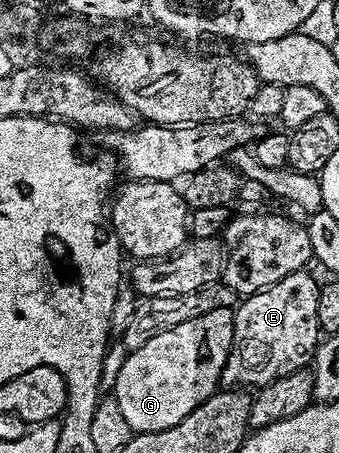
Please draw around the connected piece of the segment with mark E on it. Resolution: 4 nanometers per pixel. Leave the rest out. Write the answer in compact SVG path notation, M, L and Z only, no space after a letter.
M303 269L296 273L292 273L288 277L276 281L276 285L266 287L262 291L257 291L254 295L245 296L245 298L237 304L236 310L234 311L234 336L232 337L232 345L230 346L230 352L226 358L226 364L222 370L221 378L221 382L225 384L227 388L257 389L264 386L265 383L271 383L280 377L284 377L288 373L301 371L311 362L312 356L320 342L320 328L318 326L318 318L316 317L316 301L318 300L318 288L320 283L319 280L314 280L308 272L309 270Z

